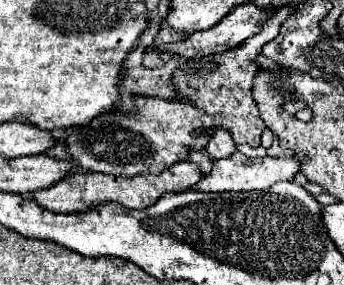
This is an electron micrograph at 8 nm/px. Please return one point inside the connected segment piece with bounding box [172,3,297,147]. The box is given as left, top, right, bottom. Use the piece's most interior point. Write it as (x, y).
(221, 84)

